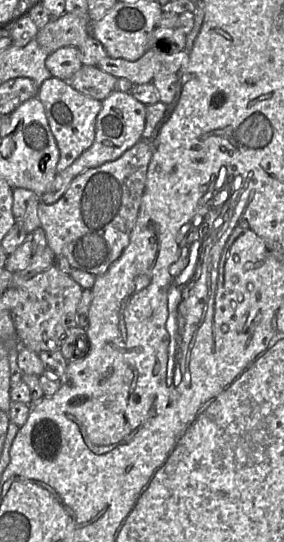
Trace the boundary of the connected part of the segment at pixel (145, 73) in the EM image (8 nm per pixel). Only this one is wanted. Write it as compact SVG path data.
M150 48L135 61L106 56L97 67L116 78L124 78L139 85L170 74L179 74L188 59L189 52L185 50L175 54L165 54L158 49Z

